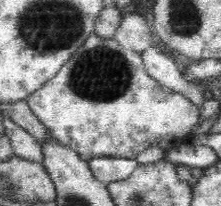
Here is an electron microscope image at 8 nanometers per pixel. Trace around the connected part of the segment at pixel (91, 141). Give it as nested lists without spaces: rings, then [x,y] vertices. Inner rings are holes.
[[[95,33],[70,57],[60,72],[48,79],[38,91],[30,93],[26,100],[34,115],[48,128],[51,137],[72,148],[86,161],[100,156],[132,159],[152,145],[173,147],[170,141],[180,141],[194,131],[200,117],[198,105],[194,105],[192,100],[162,86],[148,75],[140,53],[123,48],[114,38],[100,37]]]

